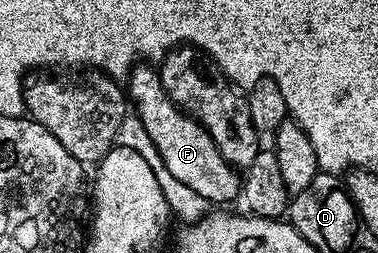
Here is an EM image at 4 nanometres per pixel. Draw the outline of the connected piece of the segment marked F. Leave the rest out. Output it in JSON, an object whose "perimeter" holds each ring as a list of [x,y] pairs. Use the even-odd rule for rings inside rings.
{"perimeter":[[[136,66],[129,73],[130,80],[129,100],[133,105],[134,115],[138,116],[140,122],[143,123],[145,134],[149,134],[149,138],[153,140],[153,145],[157,148],[157,153],[160,154],[165,169],[169,170],[178,181],[189,186],[194,193],[207,199],[211,206],[227,206],[230,205],[227,204],[230,200],[238,201],[241,196],[240,173],[229,162],[225,162],[221,150],[217,150],[213,138],[209,138],[206,130],[192,116],[182,112],[169,98],[169,94],[165,94],[159,81],[158,71],[151,66]]]}

